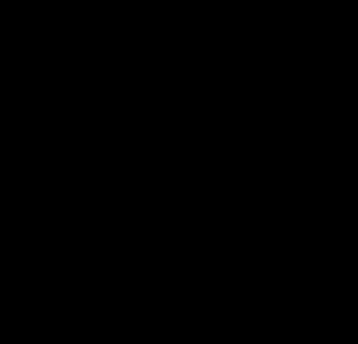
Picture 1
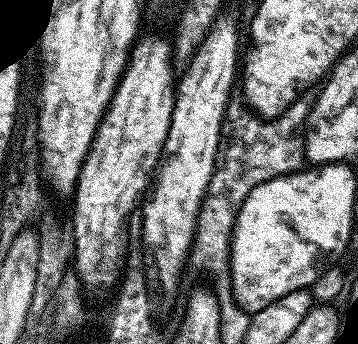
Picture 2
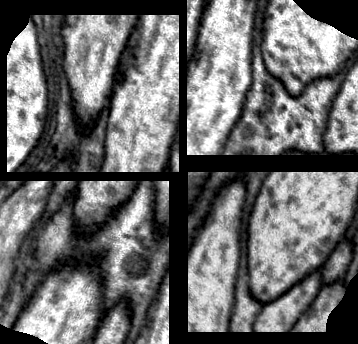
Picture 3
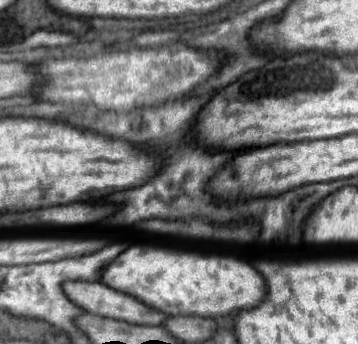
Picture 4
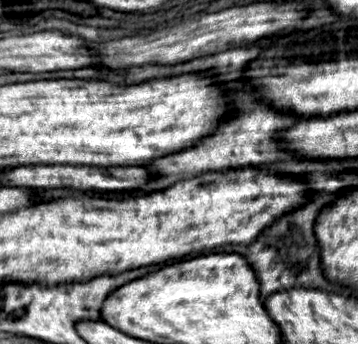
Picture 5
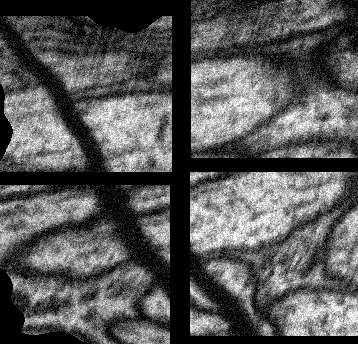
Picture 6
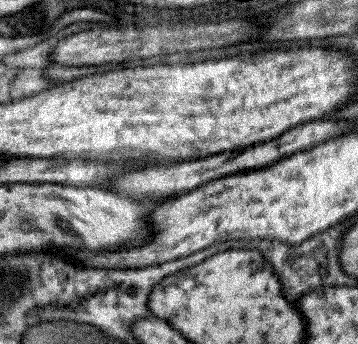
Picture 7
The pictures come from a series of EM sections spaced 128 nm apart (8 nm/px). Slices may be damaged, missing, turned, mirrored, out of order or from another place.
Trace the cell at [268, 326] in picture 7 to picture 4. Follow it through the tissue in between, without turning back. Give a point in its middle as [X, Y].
[200, 268]

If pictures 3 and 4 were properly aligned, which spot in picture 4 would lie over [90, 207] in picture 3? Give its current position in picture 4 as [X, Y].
[127, 156]

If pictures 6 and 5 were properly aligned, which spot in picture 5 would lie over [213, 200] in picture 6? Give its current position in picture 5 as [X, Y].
[216, 192]

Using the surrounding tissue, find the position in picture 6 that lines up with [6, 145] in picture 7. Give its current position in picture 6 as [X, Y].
[20, 150]

